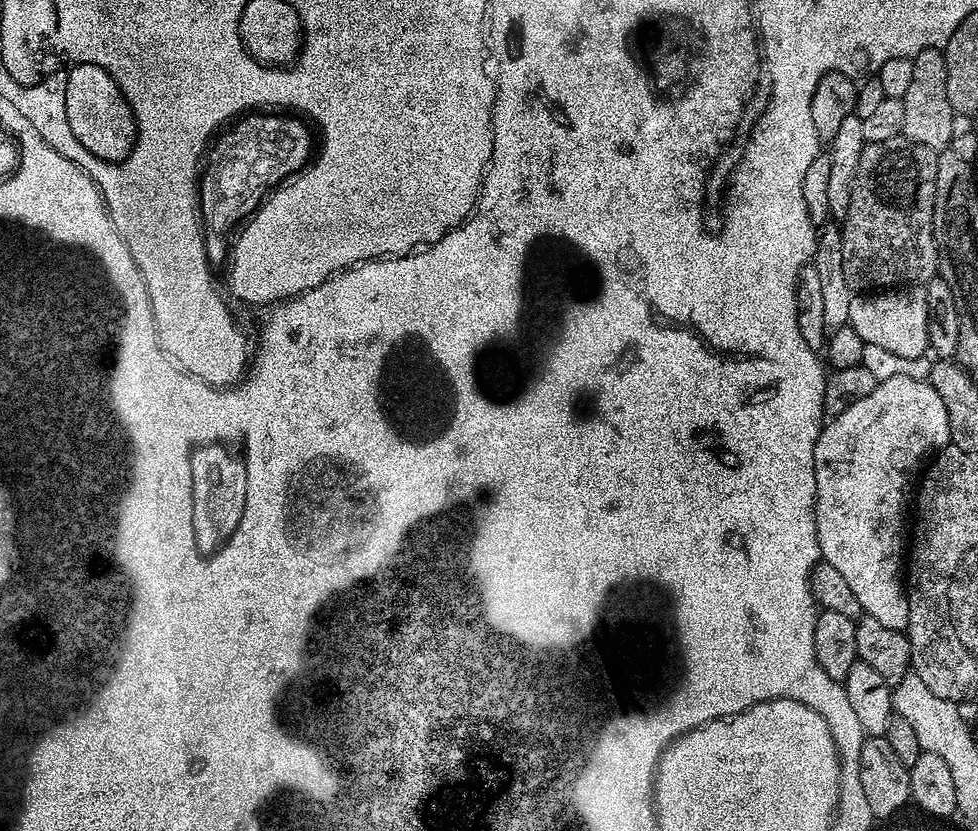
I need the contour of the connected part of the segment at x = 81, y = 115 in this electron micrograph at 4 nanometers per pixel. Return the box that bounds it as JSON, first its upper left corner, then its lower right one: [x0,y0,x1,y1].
[54,64,136,163]

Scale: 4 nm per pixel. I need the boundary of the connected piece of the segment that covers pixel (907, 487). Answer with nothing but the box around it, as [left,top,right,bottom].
[814,376,952,632]

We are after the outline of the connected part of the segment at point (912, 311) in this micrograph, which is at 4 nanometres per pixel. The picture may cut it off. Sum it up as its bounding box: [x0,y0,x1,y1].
[848,286,929,358]

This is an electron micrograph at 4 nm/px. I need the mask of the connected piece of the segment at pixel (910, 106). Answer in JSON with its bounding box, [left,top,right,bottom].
[902,48,956,150]

